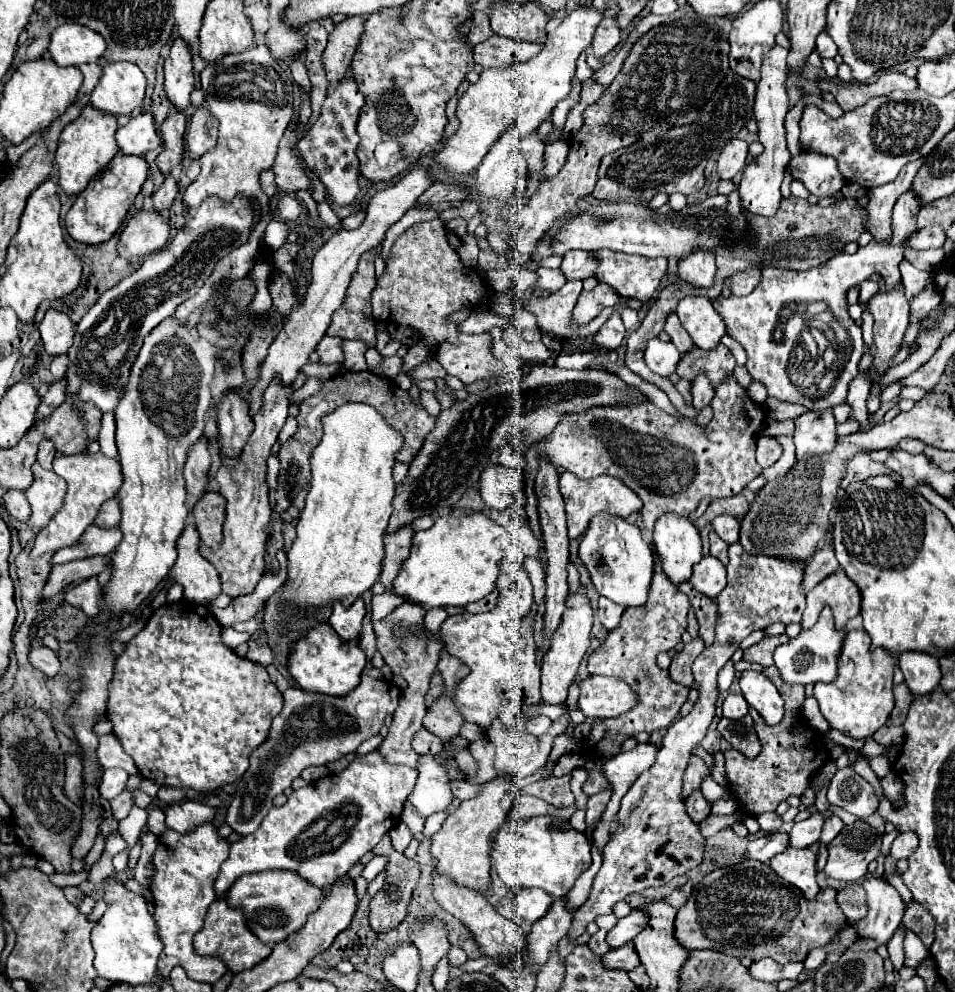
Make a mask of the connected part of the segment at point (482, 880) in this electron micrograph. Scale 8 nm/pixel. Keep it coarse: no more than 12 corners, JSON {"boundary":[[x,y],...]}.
{"boundary":[[497,775],[431,837],[439,873],[491,885],[493,833],[519,797]]}

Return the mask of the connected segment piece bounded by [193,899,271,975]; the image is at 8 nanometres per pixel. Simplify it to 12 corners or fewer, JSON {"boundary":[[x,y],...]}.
{"boundary":[[225,899],[209,907],[193,937],[197,955],[221,959],[233,975],[271,947],[249,933]]}

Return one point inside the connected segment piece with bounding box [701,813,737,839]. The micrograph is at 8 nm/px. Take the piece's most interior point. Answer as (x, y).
(713, 824)

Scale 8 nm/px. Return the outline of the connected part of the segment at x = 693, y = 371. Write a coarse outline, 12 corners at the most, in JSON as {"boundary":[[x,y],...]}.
{"boundary":[[725,345],[681,357],[681,379],[703,373],[713,389],[731,377],[735,357]]}

